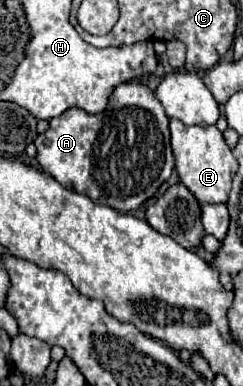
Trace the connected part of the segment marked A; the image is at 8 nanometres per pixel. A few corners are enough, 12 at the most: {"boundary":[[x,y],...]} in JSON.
{"boundary":[[153,90],[67,108],[35,140],[61,186],[117,212],[173,172]]}

